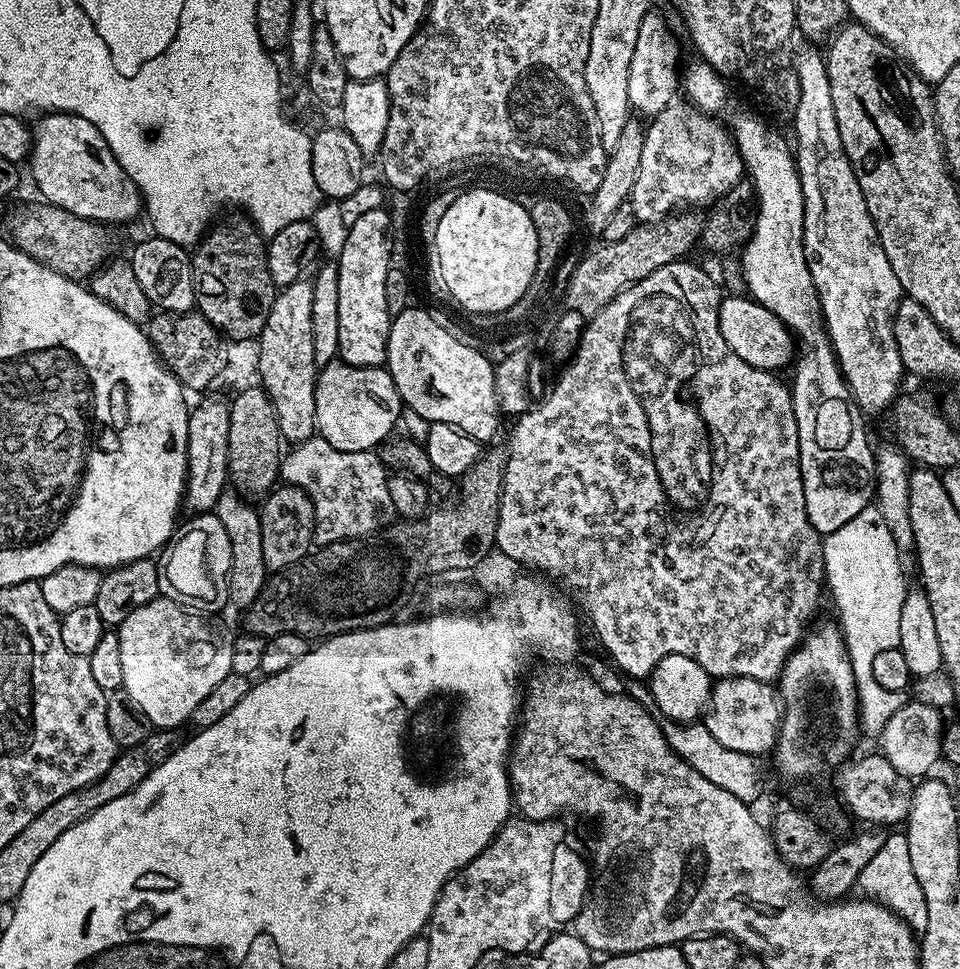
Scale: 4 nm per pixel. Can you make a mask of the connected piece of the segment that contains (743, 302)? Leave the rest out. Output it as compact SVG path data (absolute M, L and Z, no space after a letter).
M725 295L720 302L718 310L718 326L722 330L722 338L742 362L746 362L755 368L767 368L780 370L793 363L794 360L794 337L786 325L766 306L762 306L756 300L747 295Z

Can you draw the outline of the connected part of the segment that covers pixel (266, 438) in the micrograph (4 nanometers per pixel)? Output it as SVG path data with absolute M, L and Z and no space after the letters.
M259 386L236 392L231 397L228 409L230 410L228 479L231 487L249 497L267 494L280 480L282 459L282 447L280 448L282 437L278 430L278 418L274 414L274 406L270 402L268 393Z

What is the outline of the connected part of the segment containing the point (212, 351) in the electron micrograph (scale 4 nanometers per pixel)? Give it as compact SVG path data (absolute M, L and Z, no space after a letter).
M196 310L182 313L157 311L147 321L146 331L157 357L178 378L185 389L203 393L212 383L219 381L226 364L228 344L218 329Z

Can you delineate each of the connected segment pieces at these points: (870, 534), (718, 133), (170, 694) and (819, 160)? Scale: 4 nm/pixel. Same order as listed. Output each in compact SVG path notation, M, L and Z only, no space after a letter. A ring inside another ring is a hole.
M875 506L863 508L846 526L827 533L824 541L824 578L827 591L832 591L832 600L838 610L838 626L842 631L847 654L851 659L851 669L854 670L856 696L858 705L858 720L861 731L872 738L878 738L895 711L907 704L908 696L905 691L886 691L878 685L873 676L873 662L877 654L884 650L899 647L899 615L902 612L902 602L906 591L904 584L904 570L900 566L902 554L897 551L894 538L882 518L882 514Z
M680 103L668 104L662 114L651 117L650 123L644 129L641 165L630 197L633 212L641 224L657 224L685 206L711 205L725 196L735 184L741 183L745 175L744 164L740 153L736 151L736 141L732 139L731 131L721 121L721 125L716 121L719 119L701 112L695 104Z
M157 598L138 606L118 625L122 642L122 691L130 694L138 702L138 710L150 718L153 729L176 730L179 724L187 725L192 719L194 709L202 703L202 698L222 682L232 672L230 654L232 646L229 637L220 636L216 628L207 624L203 615L175 604L172 600Z
M803 38L797 39L792 46L792 69L798 74L798 106L791 113L790 120L792 132L796 135L794 155L804 199L804 257L820 298L828 342L836 354L840 372L861 413L871 418L879 412L880 415L887 413L901 391L900 379L906 376L904 363L898 354L898 342L894 342L892 325L892 314L902 298L902 289L886 258L886 250L882 250L874 218L870 218L870 210L866 210L862 186L858 186L858 178L854 178L854 170L846 158L842 136L838 134L838 118L834 118L834 98L830 98L826 56L816 48L819 47L813 41Z

